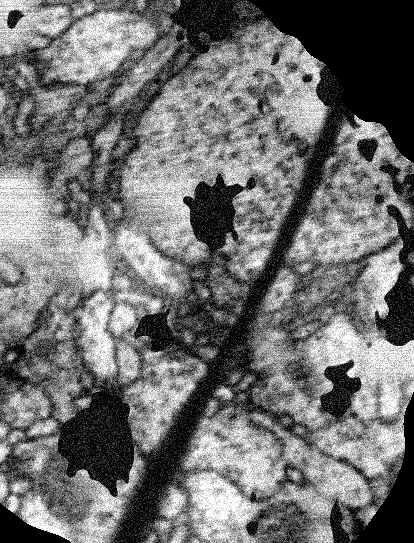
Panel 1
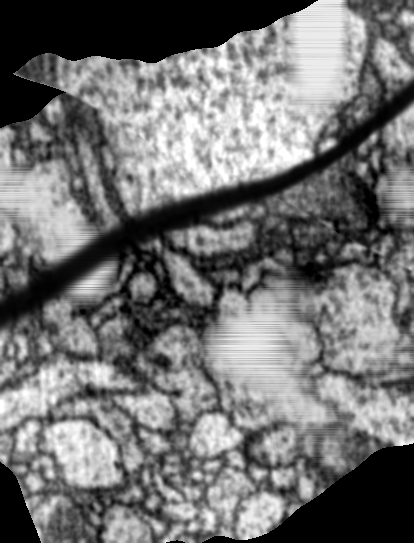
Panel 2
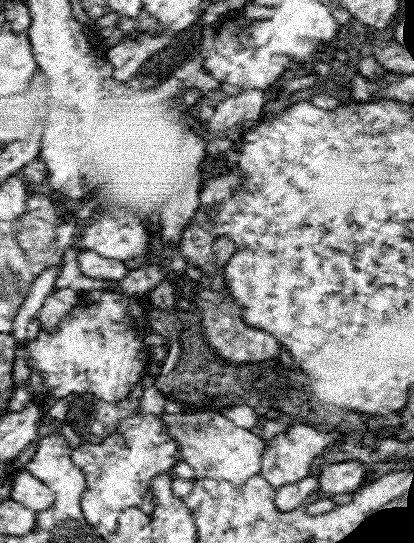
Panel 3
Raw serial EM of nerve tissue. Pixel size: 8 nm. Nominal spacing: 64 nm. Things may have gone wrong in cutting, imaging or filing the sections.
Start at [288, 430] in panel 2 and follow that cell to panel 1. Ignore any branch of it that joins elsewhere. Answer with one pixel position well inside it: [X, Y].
[20, 403]

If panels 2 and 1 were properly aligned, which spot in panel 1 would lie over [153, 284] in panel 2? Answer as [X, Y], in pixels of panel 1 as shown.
[65, 226]

